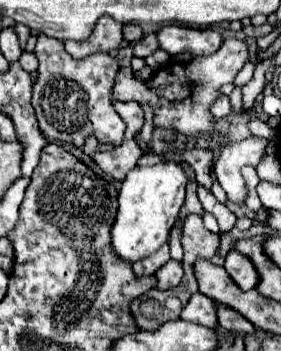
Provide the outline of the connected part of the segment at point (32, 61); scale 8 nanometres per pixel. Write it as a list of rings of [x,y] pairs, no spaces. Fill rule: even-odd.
[[[25,50],[25,52],[21,54],[21,58],[19,58],[19,64],[21,64],[29,74],[33,74],[33,76],[37,74],[39,62],[37,62],[37,56],[35,56],[33,52],[27,52],[27,50]]]

